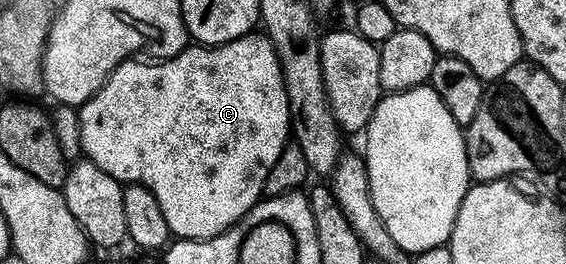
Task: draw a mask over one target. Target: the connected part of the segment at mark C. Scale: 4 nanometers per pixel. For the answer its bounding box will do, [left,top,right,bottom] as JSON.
[79,32,291,238]

